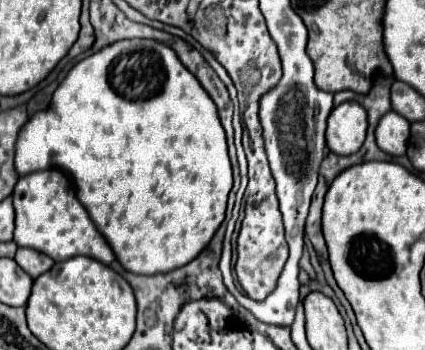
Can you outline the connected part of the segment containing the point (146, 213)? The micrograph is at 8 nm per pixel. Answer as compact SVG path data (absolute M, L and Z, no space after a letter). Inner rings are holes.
M156 40L114 42L106 48L102 48L98 54L84 58L82 62L78 62L68 72L68 76L56 88L50 106L42 112L36 112L26 122L26 126L20 130L20 136L16 142L16 172L20 176L26 176L26 174L36 172L36 170L48 170L48 168L56 168L56 170L70 174L74 186L78 188L76 190L78 200L88 210L98 232L106 238L106 242L114 250L116 260L124 266L124 270L130 270L132 274L142 274L142 276L154 276L154 274L170 272L174 268L180 268L180 266L192 262L208 246L208 242L216 234L218 226L222 224L228 194L232 190L232 166L230 166L230 158L228 158L226 134L224 134L224 128L220 124L218 110L216 110L212 98L206 94L206 90L202 90L202 86L198 84L194 74L190 74L182 66L182 62L174 54L174 50L162 42L156 42Z

